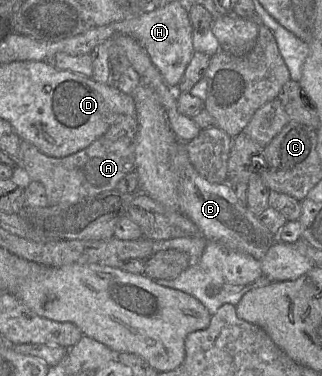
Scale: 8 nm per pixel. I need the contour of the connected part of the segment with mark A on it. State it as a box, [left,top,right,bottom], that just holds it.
[17,135,139,206]

